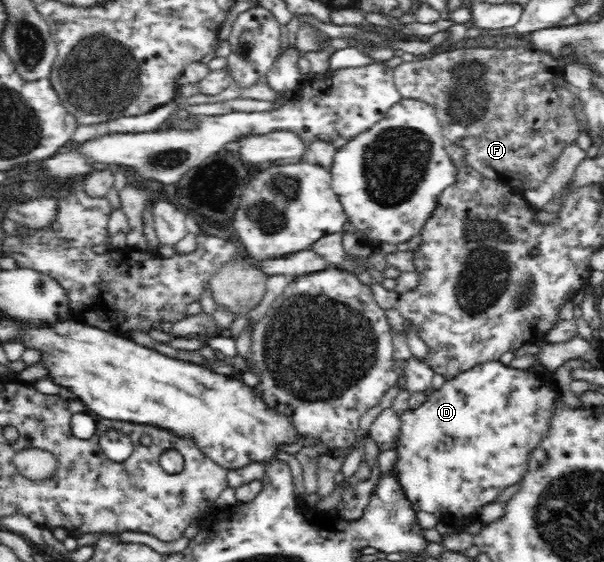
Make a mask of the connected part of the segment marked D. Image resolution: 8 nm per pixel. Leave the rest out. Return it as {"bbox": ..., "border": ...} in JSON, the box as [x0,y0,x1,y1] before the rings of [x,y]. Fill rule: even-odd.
{"bbox":[384,360,559,523],"border":[[[500,360],[480,362],[470,369],[456,374],[456,377],[446,379],[442,387],[434,390],[424,403],[418,405],[416,409],[408,408],[399,413],[401,424],[397,437],[392,445],[384,446],[384,448],[393,448],[394,453],[396,453],[396,463],[394,463],[391,473],[395,475],[397,485],[404,492],[406,499],[411,501],[415,507],[433,513],[440,521],[447,520],[452,523],[460,523],[463,519],[468,519],[472,515],[475,507],[496,501],[500,491],[516,483],[521,478],[526,468],[527,453],[539,442],[551,414],[551,405],[556,399],[559,398],[558,394],[554,392],[554,388],[550,385],[546,387],[546,383],[538,381],[536,374],[529,370],[518,370],[511,365],[504,365]]]}

